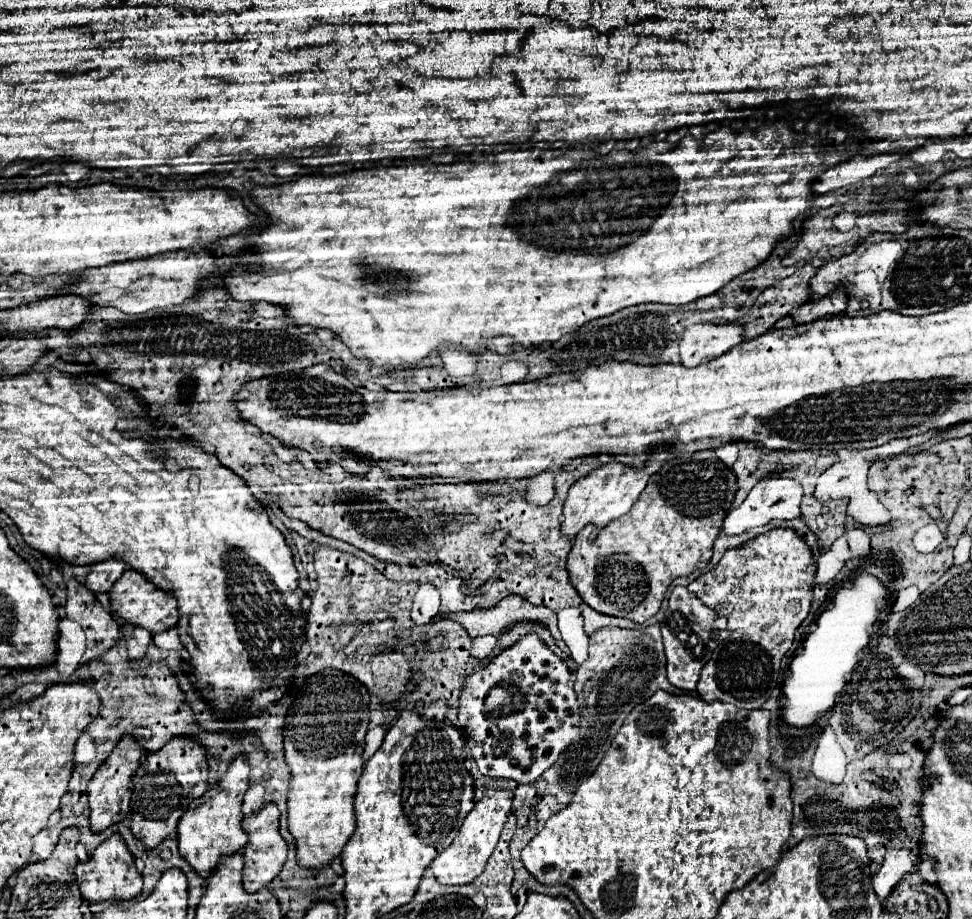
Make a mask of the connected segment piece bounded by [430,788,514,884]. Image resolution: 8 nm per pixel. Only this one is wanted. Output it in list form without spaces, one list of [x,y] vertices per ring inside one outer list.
[[[488,788],[484,792],[484,796],[474,804],[472,812],[466,816],[454,842],[448,848],[444,848],[430,864],[430,870],[440,884],[468,884],[476,876],[480,876],[480,872],[484,870],[492,850],[496,848],[500,832],[508,820],[508,814],[512,808],[512,798],[514,796],[510,790],[500,790],[500,788],[490,790]]]

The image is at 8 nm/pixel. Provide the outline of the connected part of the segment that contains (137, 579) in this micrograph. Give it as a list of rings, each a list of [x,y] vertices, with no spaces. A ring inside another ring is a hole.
[[[126,570],[116,584],[110,590],[110,600],[112,600],[112,608],[120,614],[120,618],[128,624],[136,624],[146,628],[150,634],[156,632],[164,632],[172,626],[178,624],[178,608],[176,608],[176,598],[172,592],[164,592],[158,586],[154,586],[152,582],[148,582],[142,572],[138,570]]]

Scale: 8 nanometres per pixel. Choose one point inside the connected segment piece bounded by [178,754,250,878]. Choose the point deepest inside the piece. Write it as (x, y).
(207, 831)

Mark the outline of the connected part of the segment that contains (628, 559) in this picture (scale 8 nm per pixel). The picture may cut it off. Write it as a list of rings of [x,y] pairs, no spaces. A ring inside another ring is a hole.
[[[700,450],[700,452],[684,454],[684,456],[680,456],[680,458],[674,456],[674,458],[666,460],[666,462],[662,464],[662,468],[652,476],[652,480],[648,480],[648,486],[644,488],[644,492],[640,494],[640,498],[636,500],[636,504],[630,508],[628,514],[612,520],[610,524],[606,524],[604,528],[600,528],[596,534],[594,534],[594,524],[586,524],[586,526],[582,528],[582,532],[576,534],[576,538],[574,538],[574,542],[572,542],[572,550],[570,550],[570,554],[568,554],[568,564],[566,564],[574,588],[580,592],[582,600],[584,600],[588,606],[592,606],[594,610],[598,610],[598,612],[602,612],[602,614],[626,616],[626,618],[630,618],[630,620],[634,620],[634,622],[646,622],[650,616],[654,616],[654,614],[660,610],[662,600],[664,600],[664,596],[666,596],[666,590],[668,590],[668,586],[672,584],[674,578],[678,578],[678,576],[688,576],[688,574],[692,574],[694,570],[706,568],[708,560],[712,558],[714,538],[718,536],[718,532],[720,532],[720,528],[722,528],[722,520],[724,520],[724,516],[728,514],[728,510],[730,510],[730,506],[732,506],[732,502],[734,502],[734,494],[736,494],[736,474],[714,454],[714,450]]]

